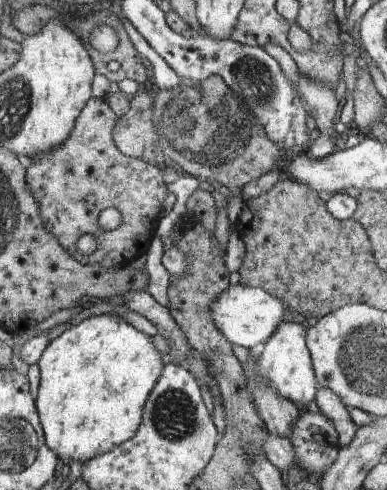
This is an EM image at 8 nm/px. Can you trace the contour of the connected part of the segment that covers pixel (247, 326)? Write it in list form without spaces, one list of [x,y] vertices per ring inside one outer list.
[[[242,282],[223,291],[211,303],[210,311],[216,327],[226,336],[225,340],[249,350],[261,349],[285,319],[305,323],[304,316],[289,311],[279,297],[261,287],[251,287]]]

